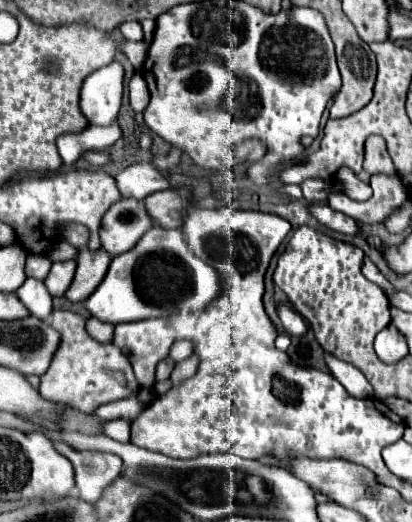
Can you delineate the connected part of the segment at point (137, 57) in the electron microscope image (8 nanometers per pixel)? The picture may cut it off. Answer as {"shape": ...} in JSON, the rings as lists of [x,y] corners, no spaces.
{"shape":[[[126,41],[122,45],[122,51],[126,53],[126,57],[130,59],[130,63],[134,65],[134,69],[140,69],[144,57],[146,57],[146,49],[148,49],[148,43],[140,41],[140,43],[132,43],[132,41]]]}

